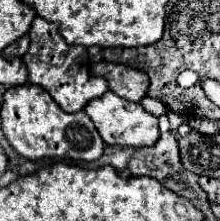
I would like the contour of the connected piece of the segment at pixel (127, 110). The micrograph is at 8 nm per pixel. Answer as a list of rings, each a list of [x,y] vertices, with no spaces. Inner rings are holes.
[[[107,91],[103,97],[99,99],[93,99],[89,101],[89,105],[85,105],[83,109],[93,125],[97,127],[101,139],[107,143],[107,145],[121,145],[121,147],[151,147],[155,145],[157,137],[159,137],[159,125],[157,125],[157,117],[147,113],[141,103],[133,103],[133,101],[127,101],[111,91]]]

